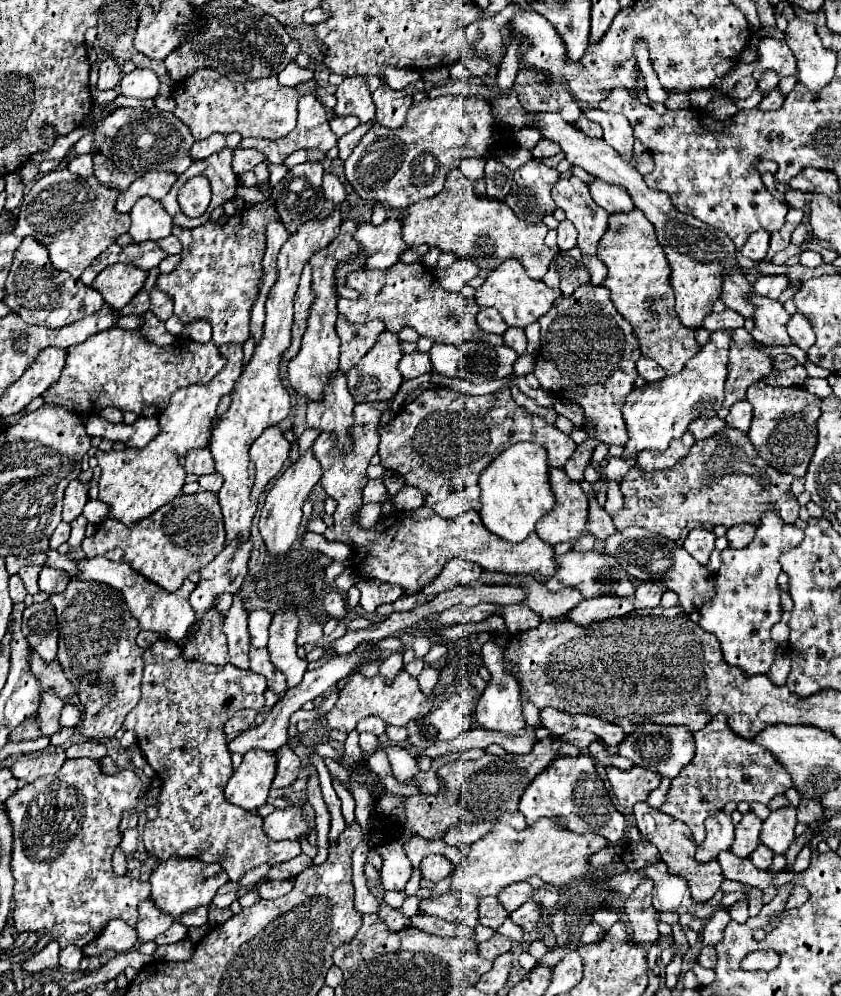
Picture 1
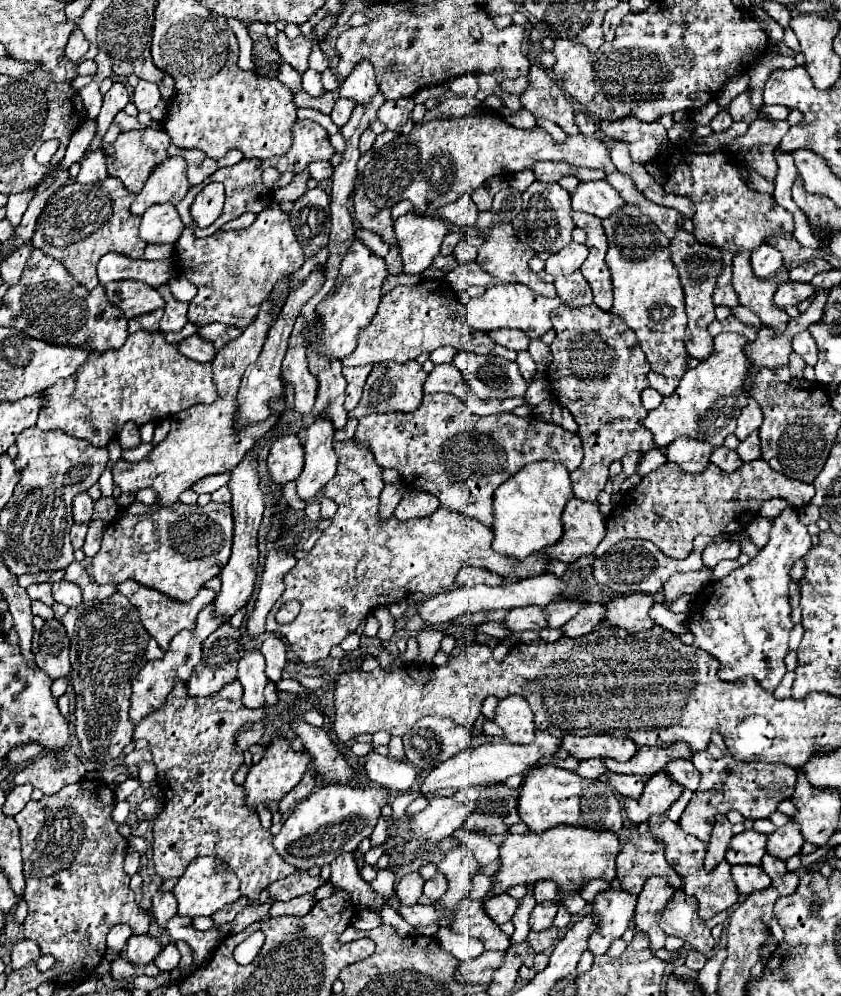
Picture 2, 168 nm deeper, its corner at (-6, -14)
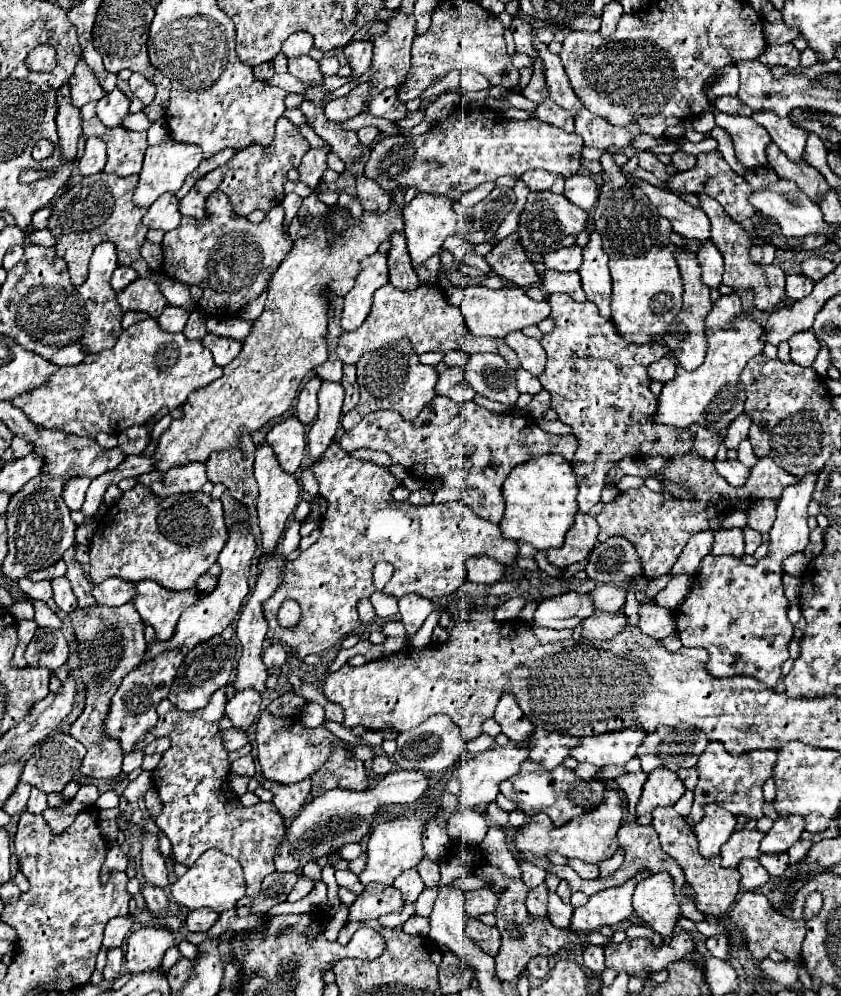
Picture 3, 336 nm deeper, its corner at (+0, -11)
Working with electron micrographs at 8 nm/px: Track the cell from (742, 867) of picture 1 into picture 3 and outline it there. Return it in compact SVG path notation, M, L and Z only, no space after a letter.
M743 859L737 867L737 871L741 873L741 881L739 887L743 891L751 891L751 889L759 889L769 881L769 873L767 869L763 869L763 865L759 865L757 859Z

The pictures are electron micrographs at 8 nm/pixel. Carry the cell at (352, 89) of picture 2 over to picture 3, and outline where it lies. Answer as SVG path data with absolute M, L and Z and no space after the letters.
M351 41L345 49L343 49L349 65L351 65L351 81L357 81L361 75L367 73L371 59L373 59L373 43L371 41Z

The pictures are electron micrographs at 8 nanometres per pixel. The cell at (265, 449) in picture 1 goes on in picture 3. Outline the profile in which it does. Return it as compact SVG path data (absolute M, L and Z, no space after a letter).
M297 417L277 423L267 433L267 445L273 449L279 467L285 473L295 473L305 455L305 429Z

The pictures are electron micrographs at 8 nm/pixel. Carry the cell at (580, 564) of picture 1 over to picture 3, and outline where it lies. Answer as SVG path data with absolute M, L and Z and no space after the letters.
M407 593L399 599L399 615L409 637L415 635L431 611L435 611L435 603L417 593Z

